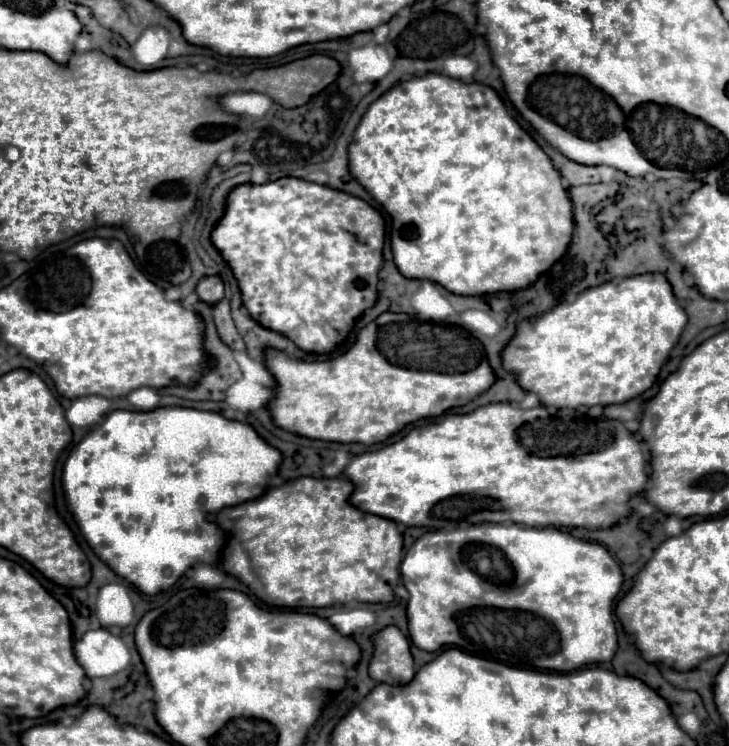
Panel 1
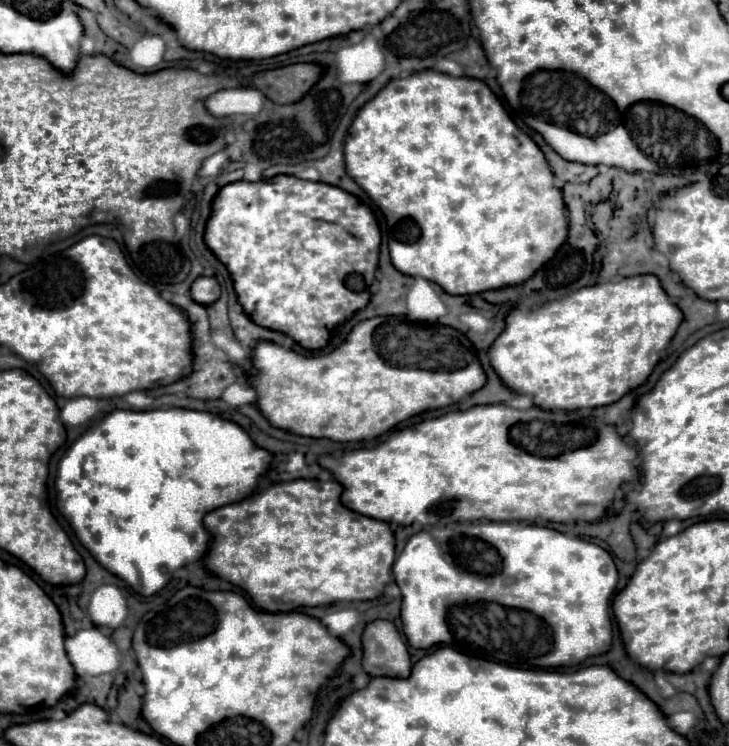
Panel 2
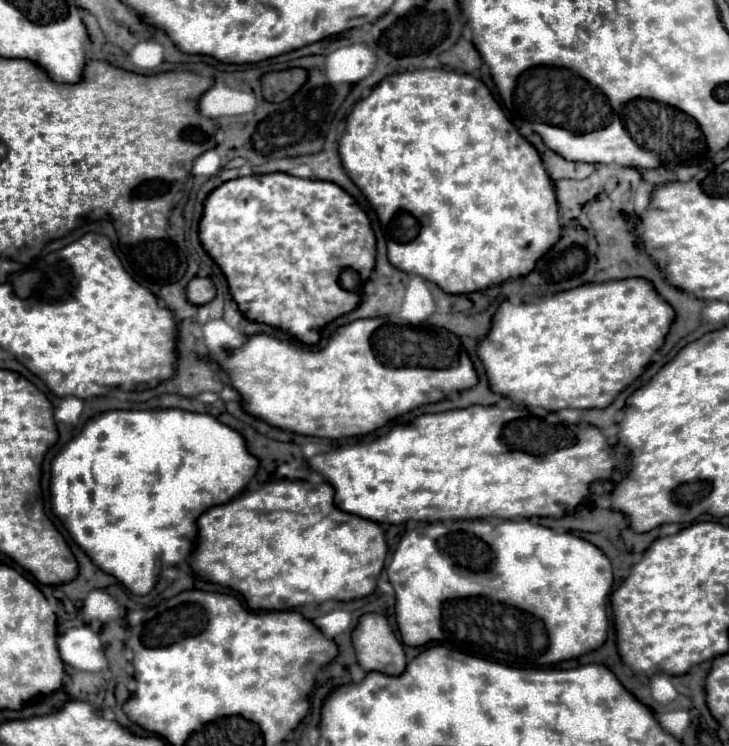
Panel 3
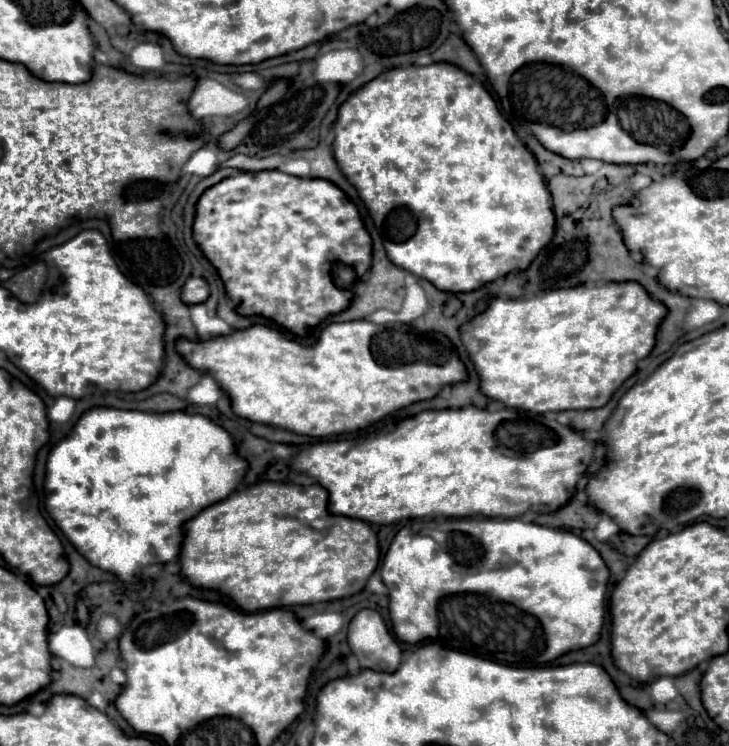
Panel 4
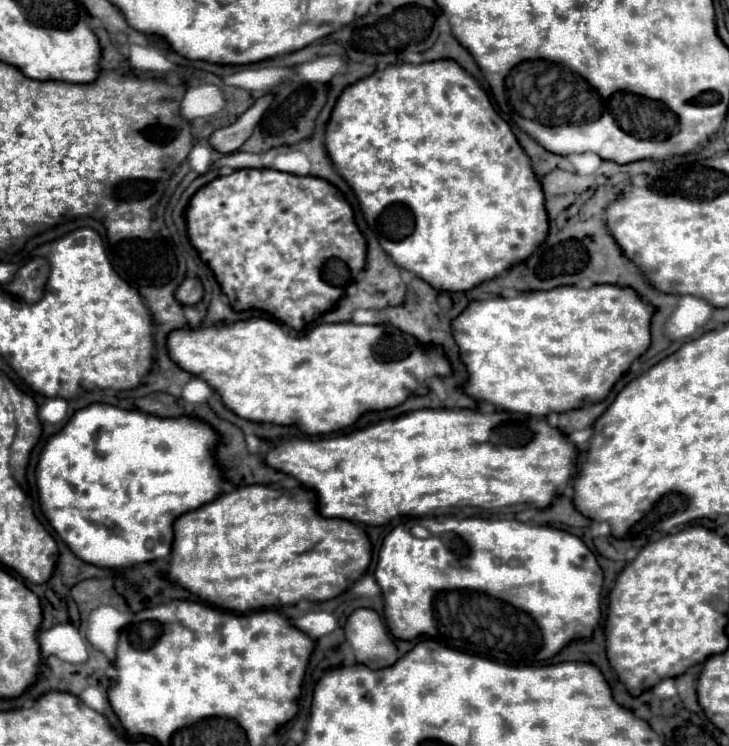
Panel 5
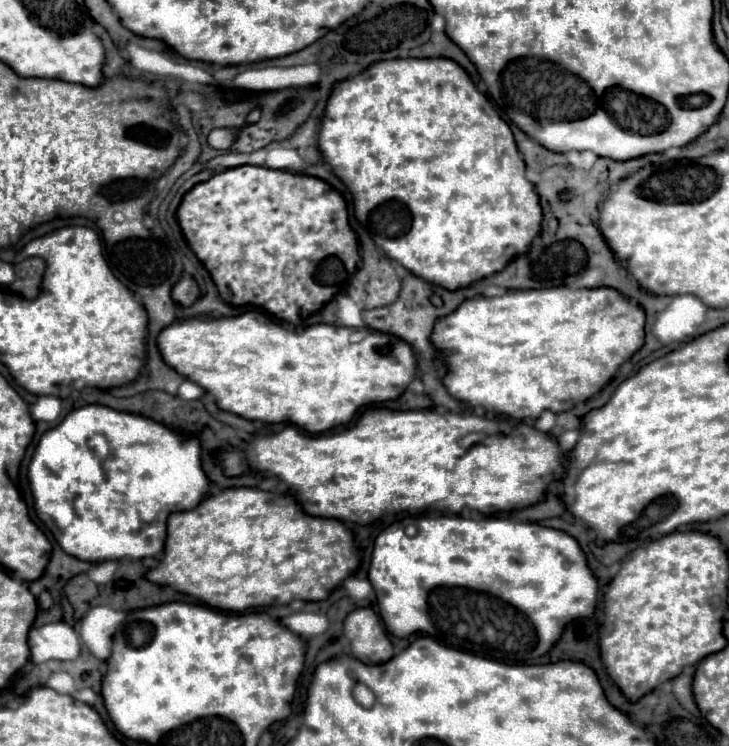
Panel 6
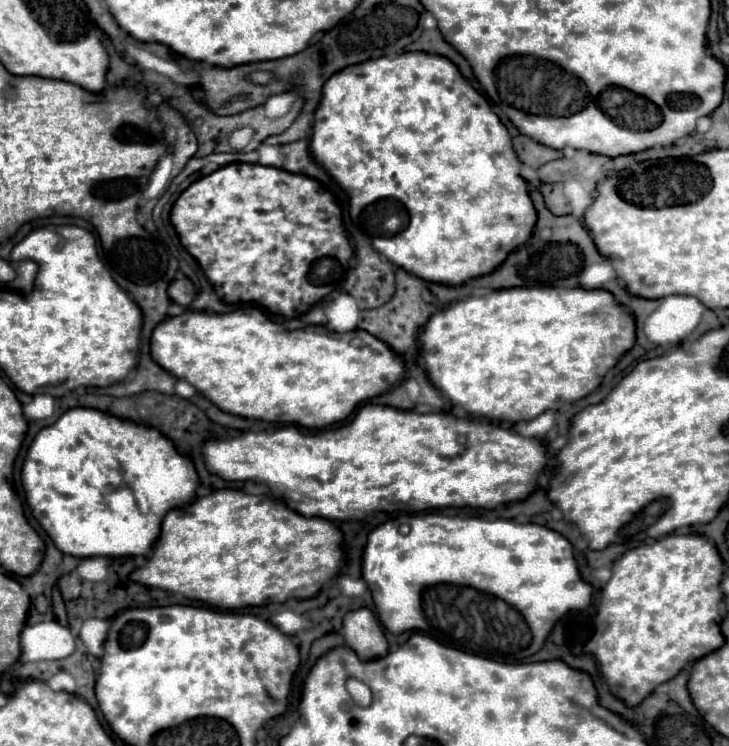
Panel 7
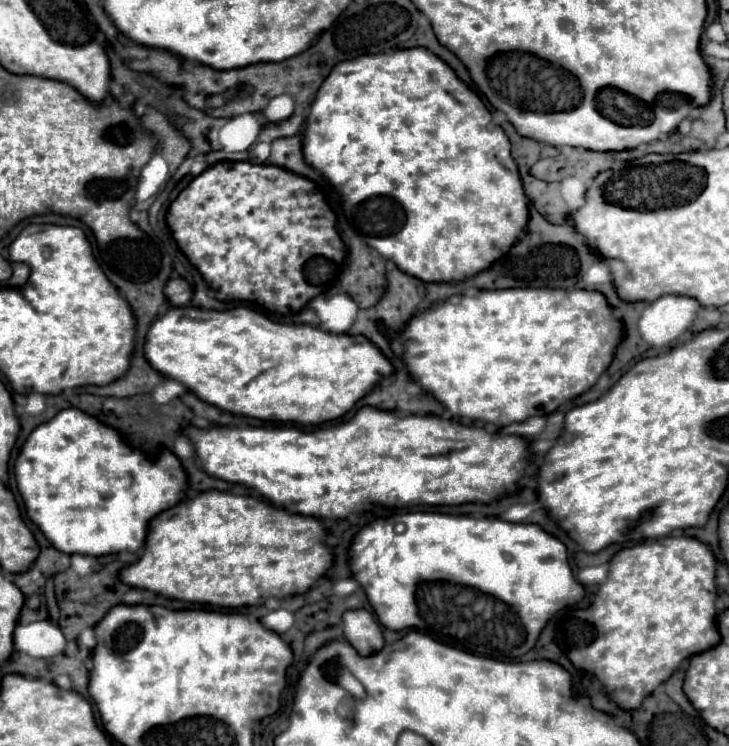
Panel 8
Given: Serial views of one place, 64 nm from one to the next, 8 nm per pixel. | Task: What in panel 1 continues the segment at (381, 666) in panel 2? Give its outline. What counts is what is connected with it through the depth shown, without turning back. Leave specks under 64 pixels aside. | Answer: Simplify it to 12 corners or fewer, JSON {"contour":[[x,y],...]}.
{"contour":[[396,626],[372,636],[368,674],[392,686],[416,670],[406,636]]}

